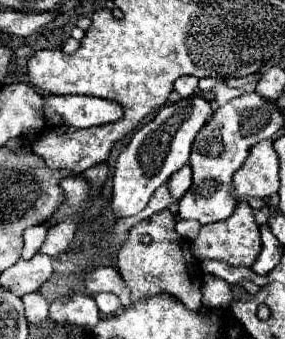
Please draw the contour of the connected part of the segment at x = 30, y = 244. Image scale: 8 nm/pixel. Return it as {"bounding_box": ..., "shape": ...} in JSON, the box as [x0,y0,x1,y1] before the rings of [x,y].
{"bounding_box":[23,225,47,259],"shape":[[[35,225],[35,227],[29,227],[25,229],[25,247],[23,247],[23,259],[31,259],[37,255],[39,247],[43,245],[45,241],[45,235],[47,235],[47,225]]]}

